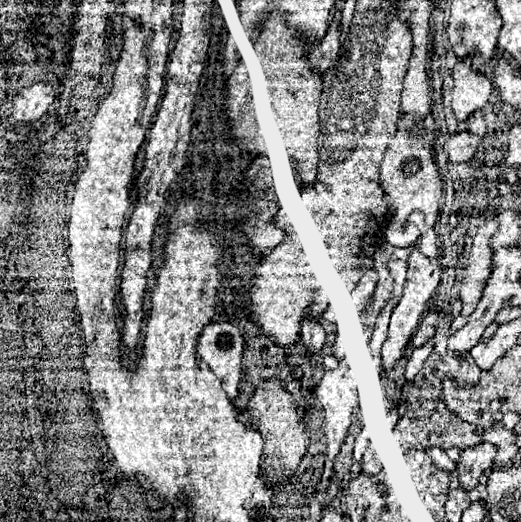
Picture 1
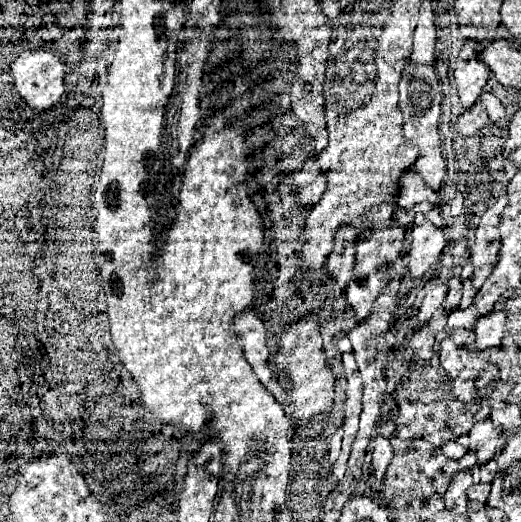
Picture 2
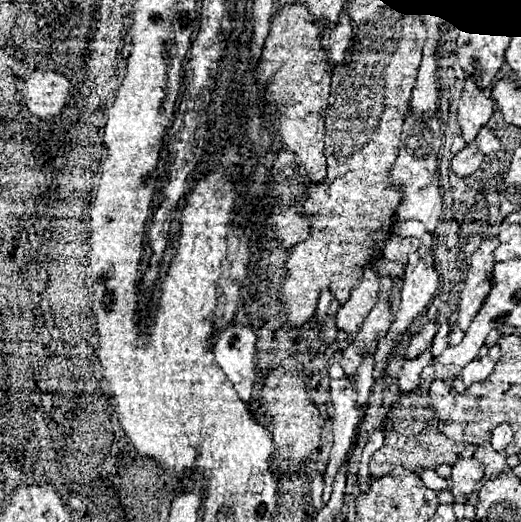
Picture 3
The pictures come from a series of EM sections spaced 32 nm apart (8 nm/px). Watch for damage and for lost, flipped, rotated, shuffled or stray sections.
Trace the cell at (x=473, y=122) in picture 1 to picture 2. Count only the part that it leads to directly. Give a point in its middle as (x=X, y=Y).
(x=493, y=106)

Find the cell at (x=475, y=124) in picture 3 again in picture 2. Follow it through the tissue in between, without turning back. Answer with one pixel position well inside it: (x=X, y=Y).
(x=471, y=75)

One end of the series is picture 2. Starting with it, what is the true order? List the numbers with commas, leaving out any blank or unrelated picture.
2, 3, 1

